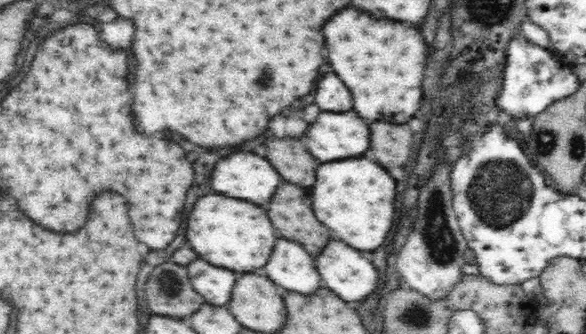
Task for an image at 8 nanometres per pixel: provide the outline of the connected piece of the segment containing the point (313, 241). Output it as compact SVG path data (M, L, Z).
M282 183L282 189L278 189L274 201L268 205L270 221L274 221L278 237L298 241L308 253L318 255L328 243L330 231L312 217L310 201L302 197L304 195L298 185Z

